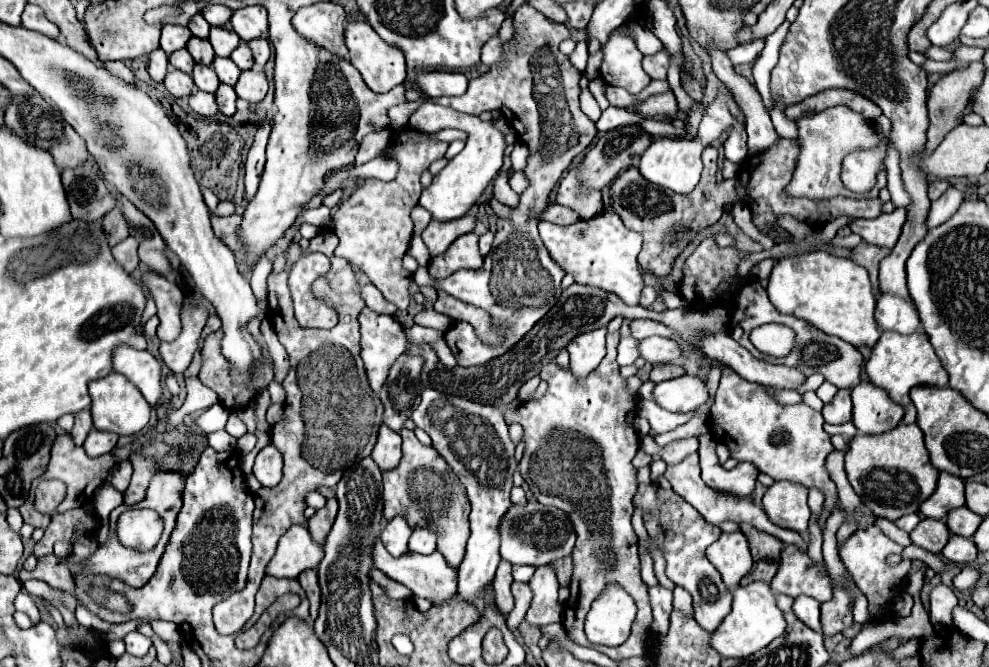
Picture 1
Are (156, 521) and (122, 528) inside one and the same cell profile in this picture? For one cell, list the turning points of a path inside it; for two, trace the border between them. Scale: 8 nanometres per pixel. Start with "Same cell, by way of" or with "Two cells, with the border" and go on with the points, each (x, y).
Same cell, by way of (141, 529)

